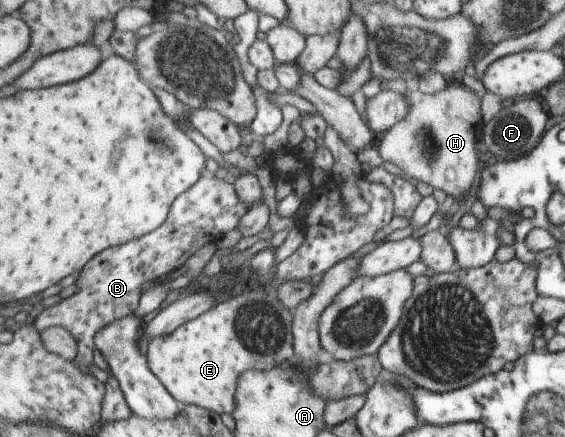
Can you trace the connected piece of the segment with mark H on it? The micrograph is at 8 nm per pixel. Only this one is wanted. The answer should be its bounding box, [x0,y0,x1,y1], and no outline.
[378,76,484,206]

